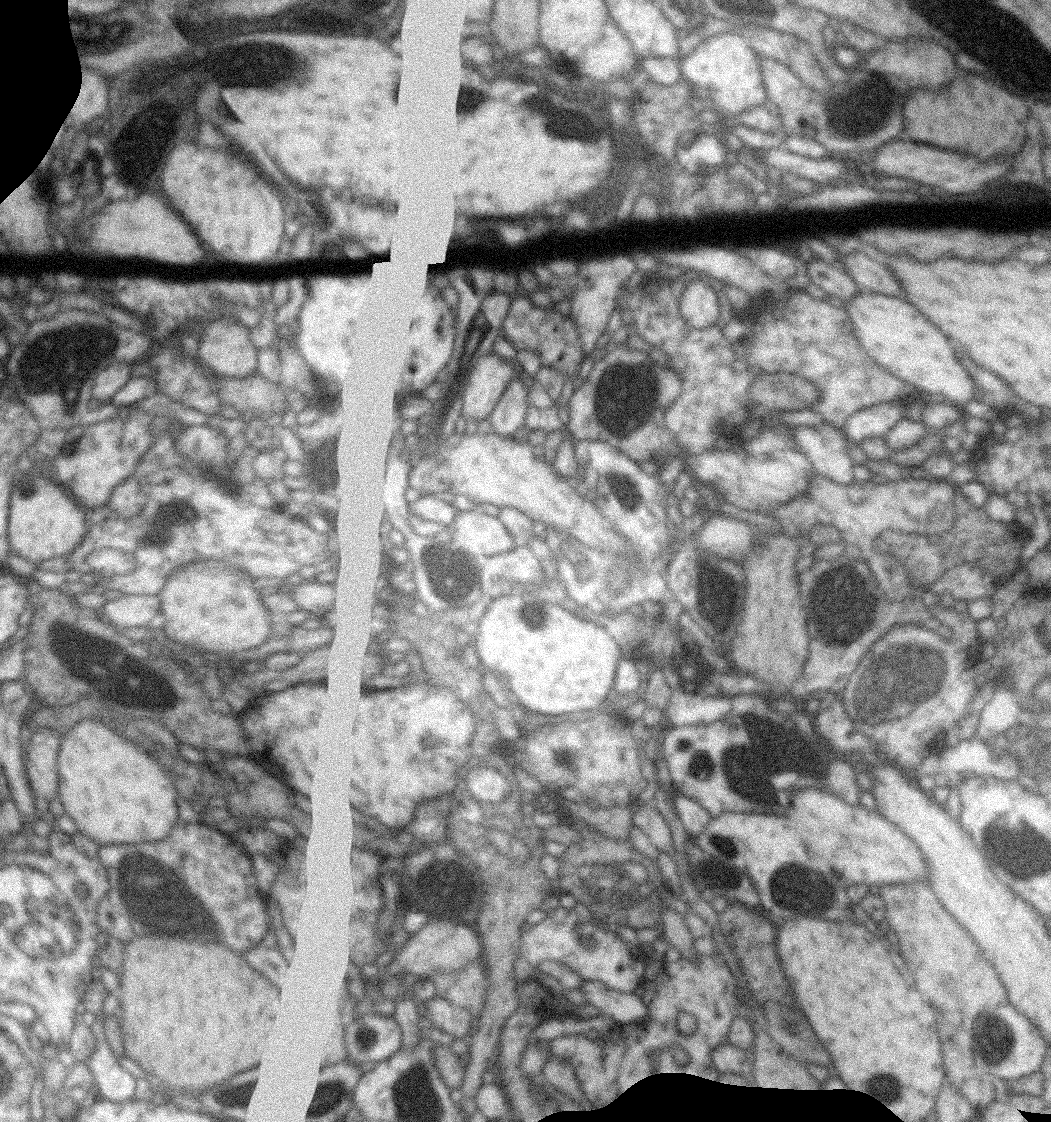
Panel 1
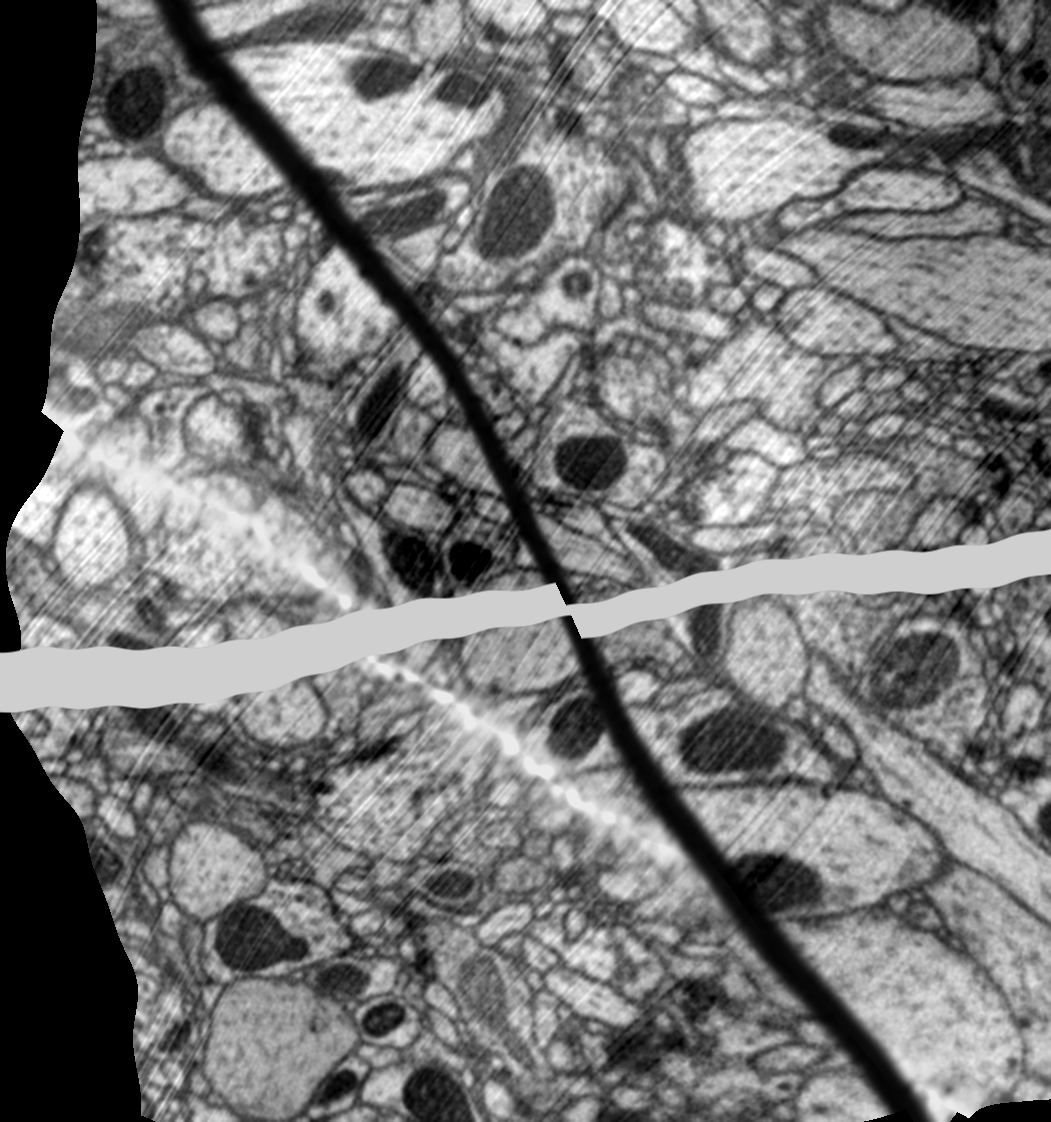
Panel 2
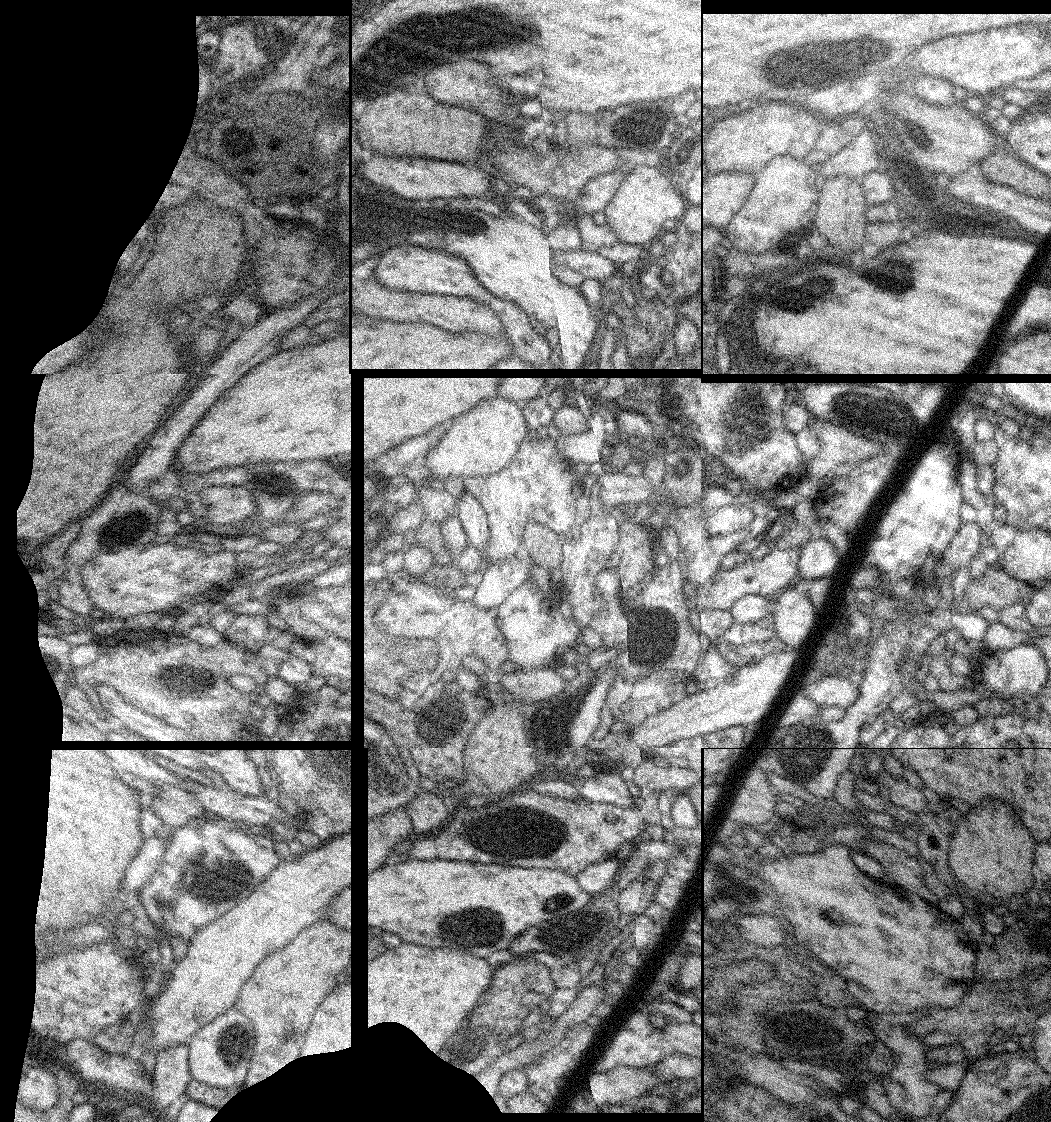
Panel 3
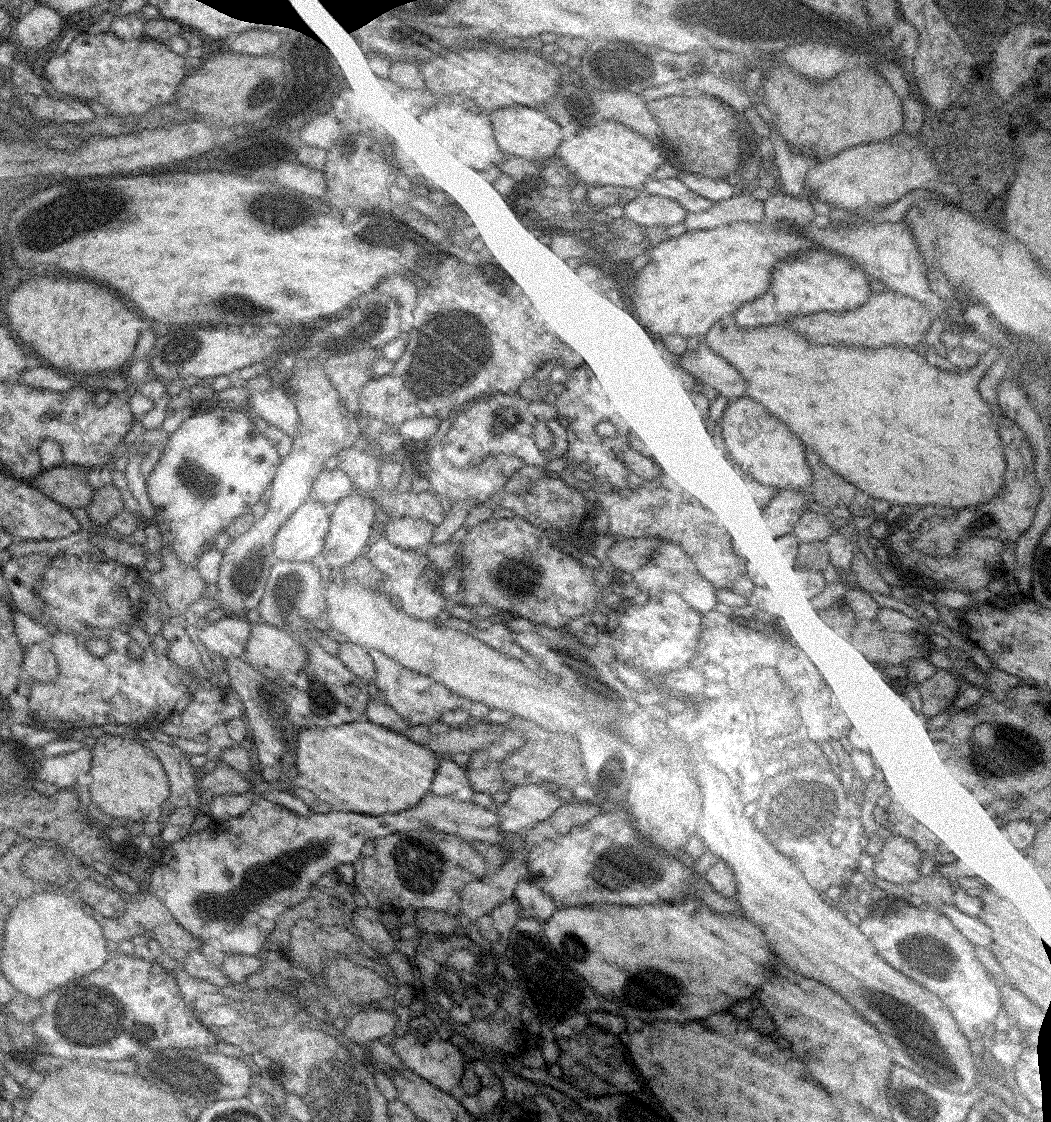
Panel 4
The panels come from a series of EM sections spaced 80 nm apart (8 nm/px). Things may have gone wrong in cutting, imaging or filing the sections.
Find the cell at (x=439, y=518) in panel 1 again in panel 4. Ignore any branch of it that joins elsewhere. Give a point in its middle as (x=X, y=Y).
(x=229, y=636)

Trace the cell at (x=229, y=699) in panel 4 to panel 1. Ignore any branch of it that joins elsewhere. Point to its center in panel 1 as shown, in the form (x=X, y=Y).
(x=314, y=597)

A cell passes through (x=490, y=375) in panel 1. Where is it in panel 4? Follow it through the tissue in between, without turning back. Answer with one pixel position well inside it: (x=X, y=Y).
(x=304, y=537)

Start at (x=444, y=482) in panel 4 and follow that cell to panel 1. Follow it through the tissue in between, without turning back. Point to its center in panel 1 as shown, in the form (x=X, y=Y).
(x=601, y=272)

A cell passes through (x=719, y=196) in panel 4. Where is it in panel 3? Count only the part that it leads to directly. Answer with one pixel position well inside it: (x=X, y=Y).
(x=564, y=237)

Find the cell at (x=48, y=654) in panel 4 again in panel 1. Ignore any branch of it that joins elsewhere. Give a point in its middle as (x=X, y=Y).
(x=128, y=499)

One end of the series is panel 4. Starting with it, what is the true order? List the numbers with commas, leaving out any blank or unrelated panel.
4, 2, 3, 1

